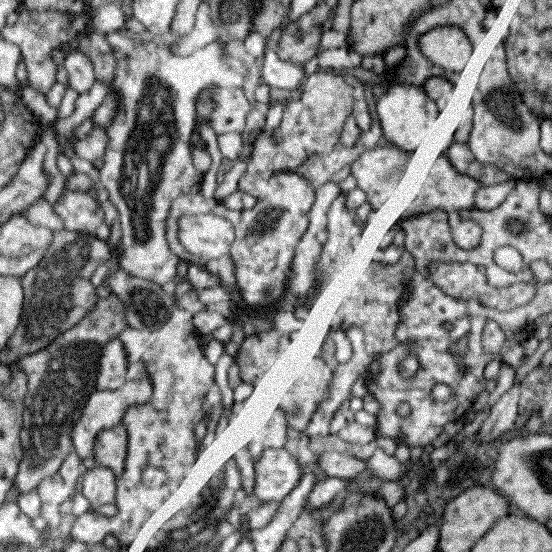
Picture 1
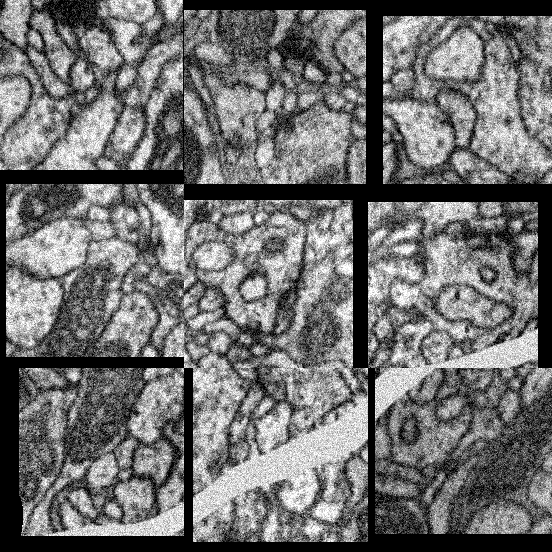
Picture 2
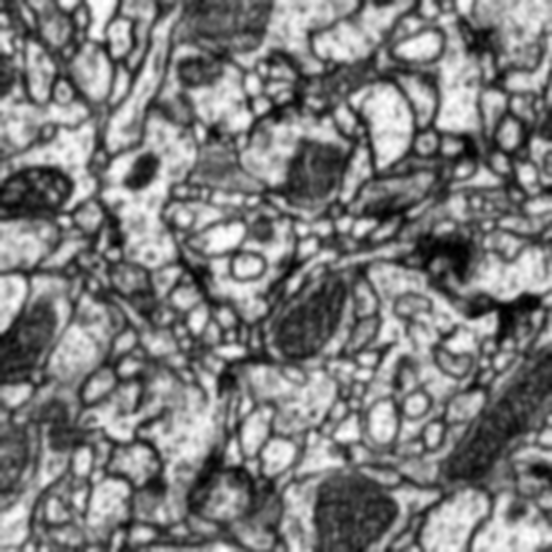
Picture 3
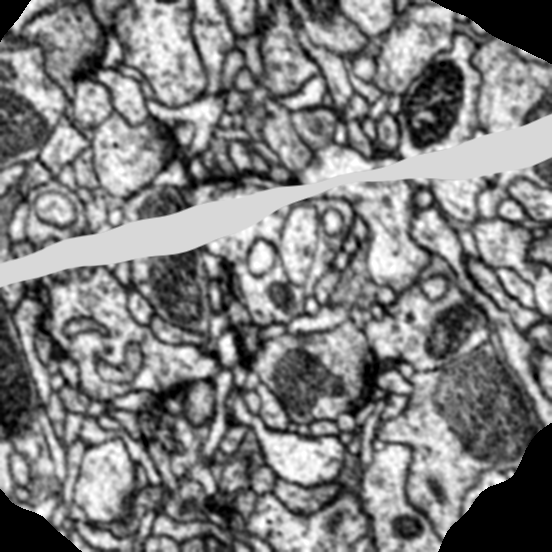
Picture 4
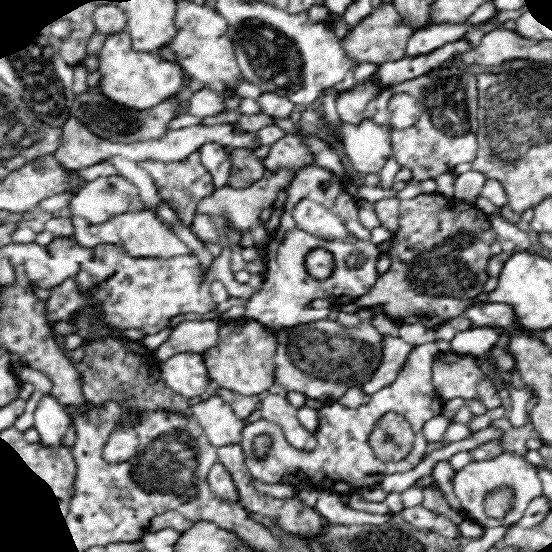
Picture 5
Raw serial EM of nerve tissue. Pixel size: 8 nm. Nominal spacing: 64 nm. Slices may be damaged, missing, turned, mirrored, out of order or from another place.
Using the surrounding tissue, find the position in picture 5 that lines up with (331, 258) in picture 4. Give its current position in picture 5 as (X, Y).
(348, 200)

